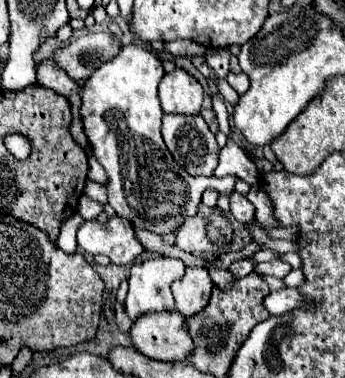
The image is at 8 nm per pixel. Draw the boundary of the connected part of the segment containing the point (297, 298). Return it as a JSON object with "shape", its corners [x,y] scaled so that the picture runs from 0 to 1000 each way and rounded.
{"shape":[[[817,762],[806,772],[783,772],[765,788],[765,815],[783,825],[783,836],[817,836],[875,804],[875,783],[858,772],[858,762]]]}

